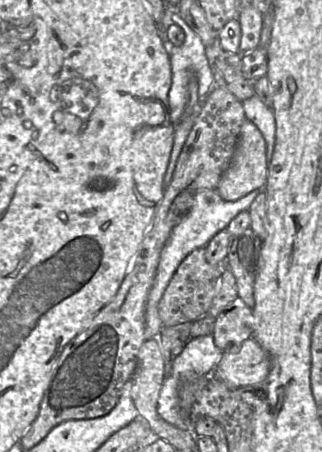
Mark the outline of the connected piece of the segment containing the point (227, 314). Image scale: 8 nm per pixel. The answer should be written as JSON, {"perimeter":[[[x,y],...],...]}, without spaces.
{"perimeter":[[[236,298],[216,318],[213,328],[215,346],[222,352],[235,350],[252,337],[252,310]]]}

